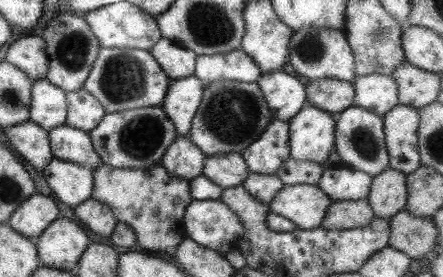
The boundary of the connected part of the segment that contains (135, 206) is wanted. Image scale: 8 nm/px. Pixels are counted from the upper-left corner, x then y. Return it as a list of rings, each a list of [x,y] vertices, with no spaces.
[[[100,164],[92,169],[93,188],[91,198],[112,210],[117,222],[132,228],[136,244],[148,251],[175,248],[186,237],[182,218],[190,197],[189,180],[169,173],[160,165],[149,168],[112,168]]]

